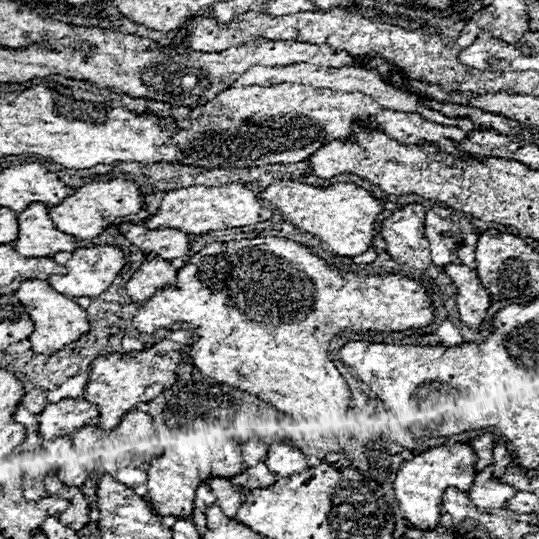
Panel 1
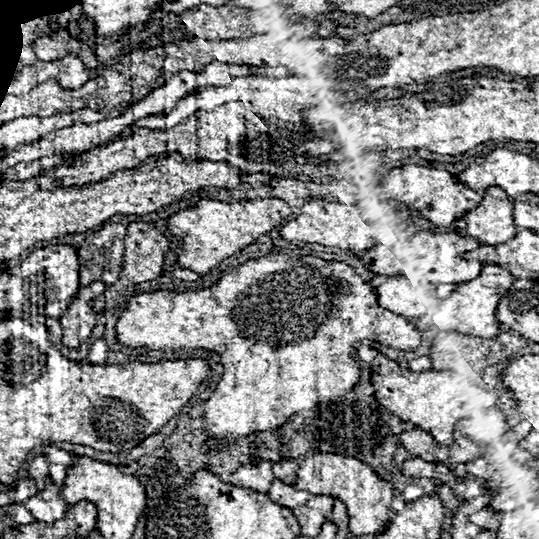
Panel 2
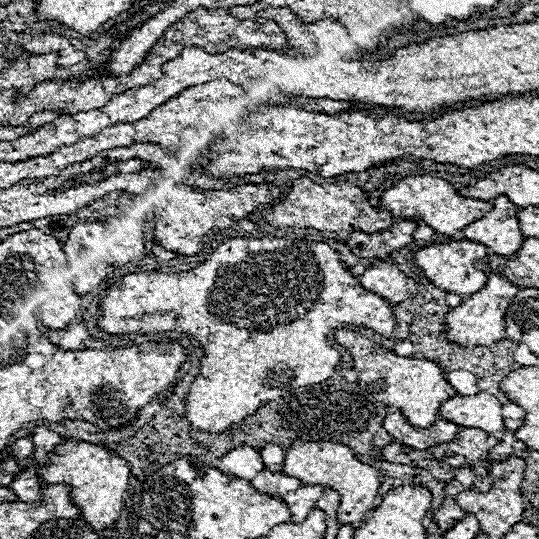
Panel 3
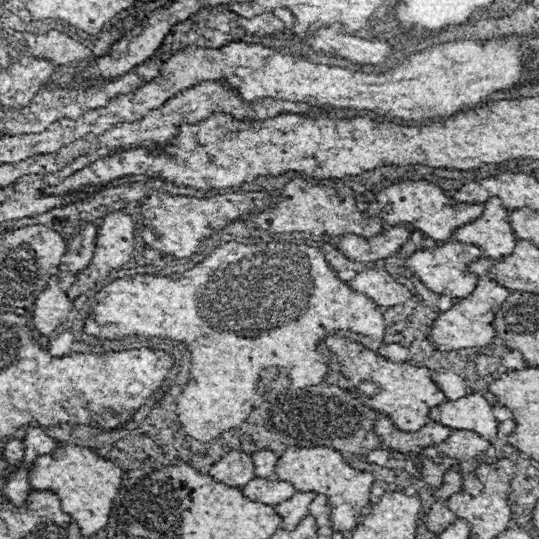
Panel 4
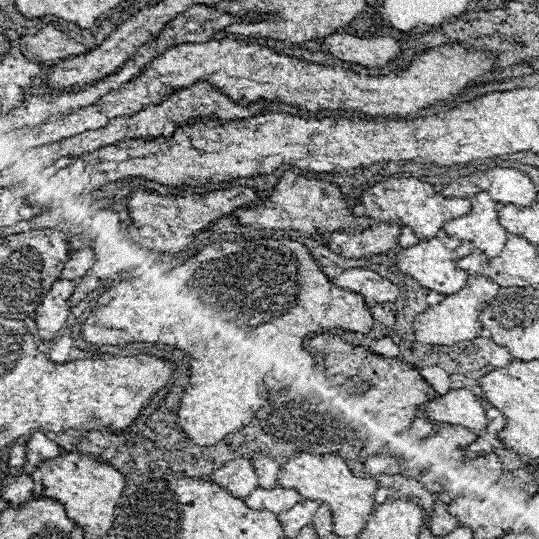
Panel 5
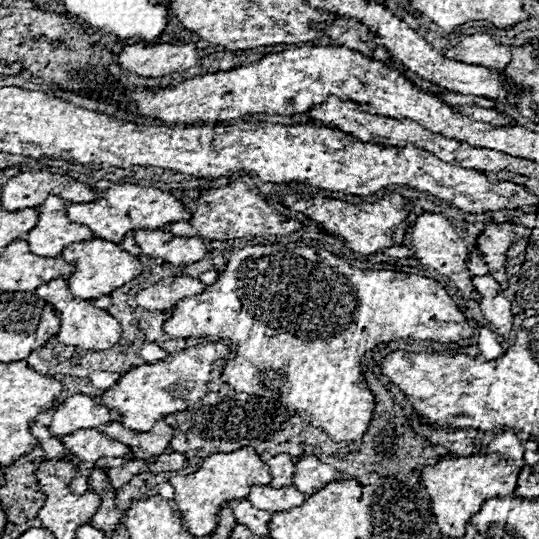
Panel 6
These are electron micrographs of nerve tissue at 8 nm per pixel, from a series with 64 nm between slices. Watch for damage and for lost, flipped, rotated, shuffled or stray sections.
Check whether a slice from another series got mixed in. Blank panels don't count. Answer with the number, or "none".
none

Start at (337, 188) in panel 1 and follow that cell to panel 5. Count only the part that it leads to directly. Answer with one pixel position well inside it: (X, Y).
(168, 223)

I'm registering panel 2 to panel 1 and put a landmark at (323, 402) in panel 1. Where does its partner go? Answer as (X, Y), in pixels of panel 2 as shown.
(233, 418)

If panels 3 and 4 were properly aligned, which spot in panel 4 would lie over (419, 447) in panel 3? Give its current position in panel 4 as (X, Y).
(414, 450)

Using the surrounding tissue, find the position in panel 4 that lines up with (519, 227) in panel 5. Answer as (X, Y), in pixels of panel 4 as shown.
(525, 232)

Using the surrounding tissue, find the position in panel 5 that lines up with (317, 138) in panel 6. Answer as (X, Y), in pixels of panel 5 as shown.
(215, 133)

